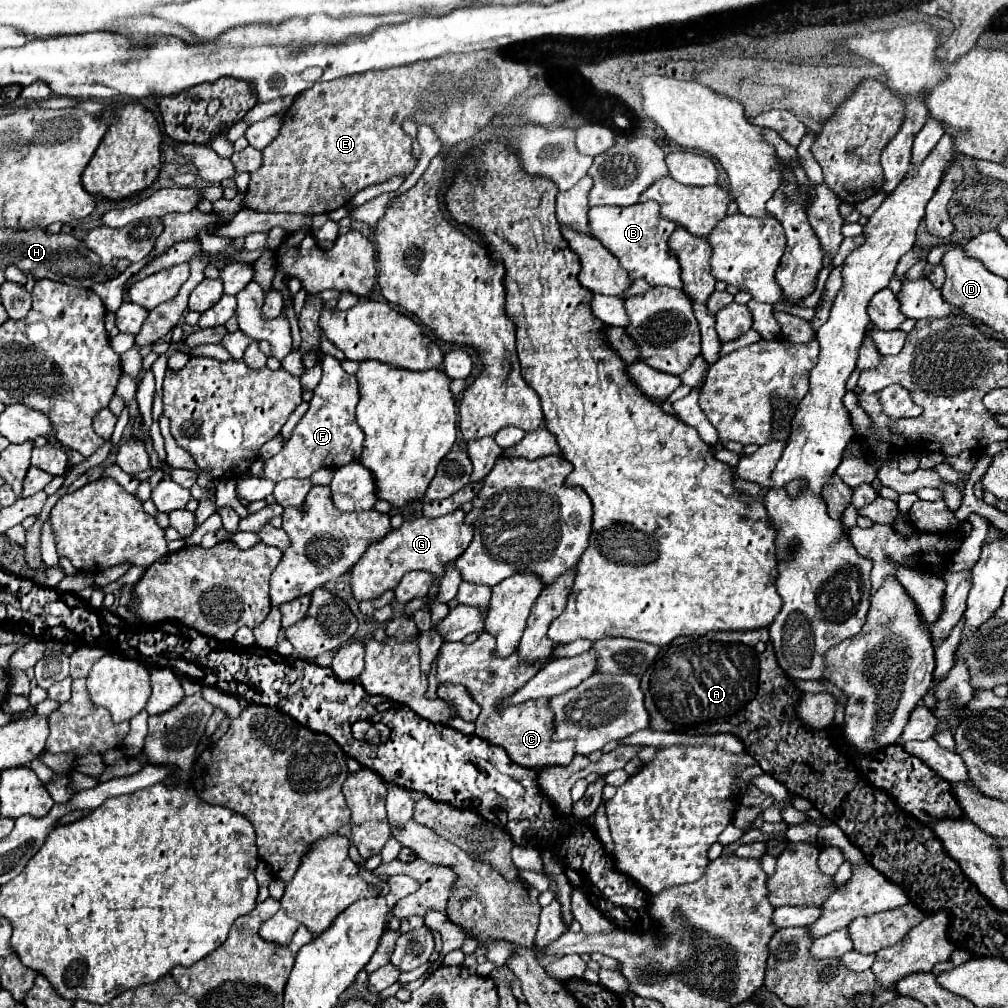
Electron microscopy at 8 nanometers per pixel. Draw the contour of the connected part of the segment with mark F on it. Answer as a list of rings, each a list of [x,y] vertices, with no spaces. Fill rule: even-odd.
[[[324,356],[322,378],[314,388],[314,398],[308,412],[294,428],[294,434],[286,442],[286,446],[276,456],[264,462],[262,478],[270,478],[274,482],[286,478],[308,478],[318,468],[338,468],[358,460],[364,442],[364,432],[356,426],[354,420],[354,410],[360,400],[358,394],[360,392],[356,376],[346,374],[334,356]]]

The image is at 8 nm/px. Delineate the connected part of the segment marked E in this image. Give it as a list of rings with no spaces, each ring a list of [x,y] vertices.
[[[496,50],[448,54],[412,66],[370,70],[332,82],[318,82],[310,90],[298,94],[290,110],[284,114],[280,134],[262,152],[260,170],[250,174],[252,178],[244,196],[244,206],[256,212],[294,214],[322,214],[346,206],[362,188],[414,170],[416,160],[412,156],[412,138],[402,130],[402,120],[406,116],[412,116],[418,124],[432,124],[442,144],[458,144],[472,138],[478,132],[478,126],[486,126],[496,116],[498,108],[524,92],[528,84],[530,74],[526,64],[508,60]]]

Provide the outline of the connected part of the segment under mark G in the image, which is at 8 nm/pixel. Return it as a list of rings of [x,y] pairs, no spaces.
[[[462,508],[454,510],[452,514],[440,516],[440,518],[424,518],[422,516],[416,520],[406,520],[398,530],[390,530],[388,536],[370,544],[368,550],[364,552],[364,556],[360,558],[360,562],[356,562],[356,566],[352,566],[350,584],[352,584],[354,598],[358,602],[374,600],[374,598],[382,596],[386,590],[394,590],[396,582],[400,582],[404,574],[408,574],[412,570],[430,572],[436,577],[436,582],[428,593],[431,599],[432,626],[436,626],[436,622],[442,622],[442,618],[448,616],[448,612],[450,612],[448,604],[442,604],[435,600],[438,596],[438,588],[440,588],[440,578],[444,576],[446,564],[454,562],[468,548],[468,544],[472,542],[472,536],[474,536],[474,526],[464,522]]]

